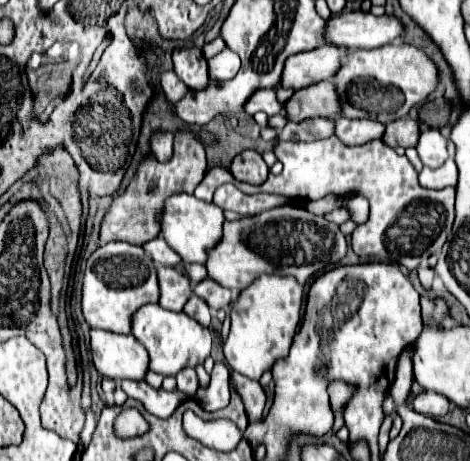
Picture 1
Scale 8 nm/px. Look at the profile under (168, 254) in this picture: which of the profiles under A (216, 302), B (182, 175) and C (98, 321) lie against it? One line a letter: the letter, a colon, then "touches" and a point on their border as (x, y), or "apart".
A: apart
B: touches (151, 240)
C: touches (149, 254)

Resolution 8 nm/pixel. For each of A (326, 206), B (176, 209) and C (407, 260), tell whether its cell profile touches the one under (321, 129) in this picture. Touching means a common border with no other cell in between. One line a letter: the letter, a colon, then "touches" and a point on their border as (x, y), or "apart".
A: apart
B: apart
C: touches (304, 140)

